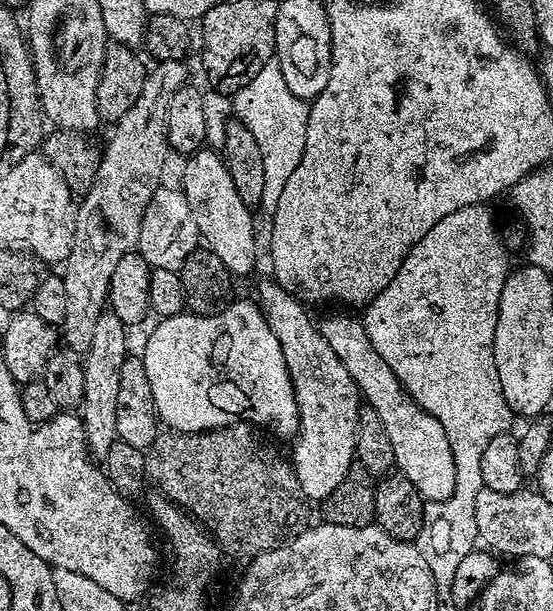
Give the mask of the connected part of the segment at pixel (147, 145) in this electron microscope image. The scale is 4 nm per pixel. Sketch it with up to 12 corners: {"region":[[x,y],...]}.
{"region":[[182,59],[147,74],[77,204],[60,333],[92,345],[163,182]]}

